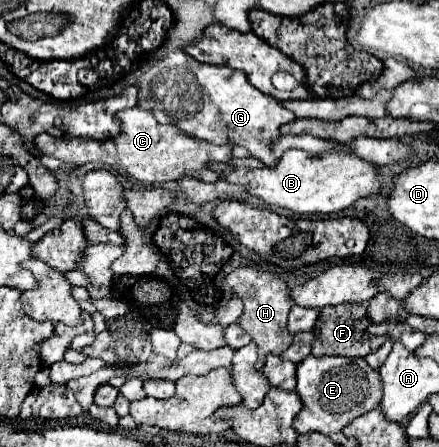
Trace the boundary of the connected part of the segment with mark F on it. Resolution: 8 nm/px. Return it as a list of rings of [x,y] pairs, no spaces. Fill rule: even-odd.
[[[337,305],[337,307],[325,307],[321,309],[319,321],[315,325],[315,343],[313,343],[313,355],[343,355],[343,357],[367,357],[375,349],[379,349],[387,337],[367,335],[367,327],[371,325],[371,319],[365,313],[365,305]]]

